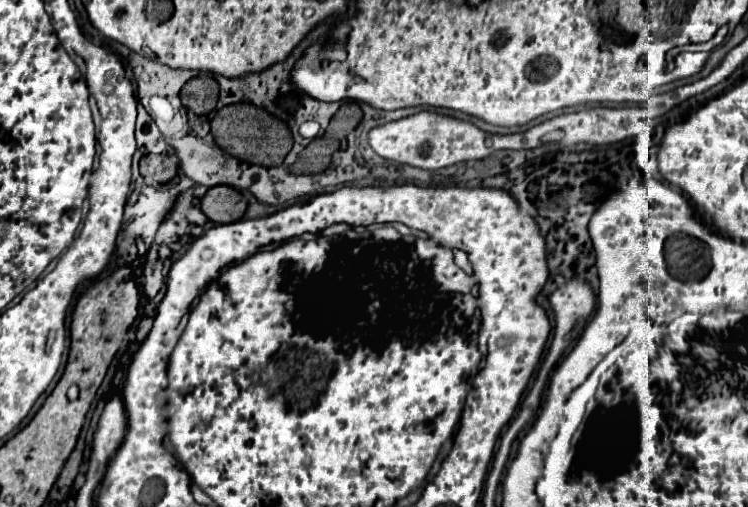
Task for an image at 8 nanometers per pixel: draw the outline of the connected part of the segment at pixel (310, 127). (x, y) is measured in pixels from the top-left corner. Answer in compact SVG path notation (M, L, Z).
M307 120L307 122L303 122L303 124L299 126L299 134L301 134L303 138L313 140L313 138L319 134L319 124L317 124L315 120Z

